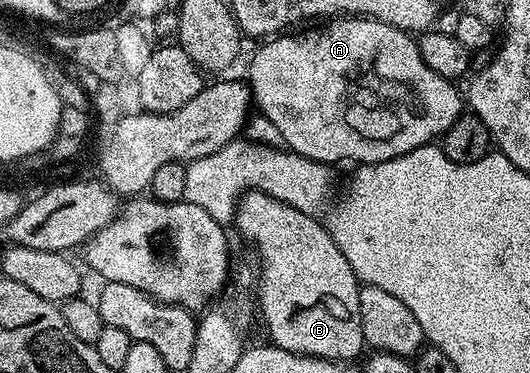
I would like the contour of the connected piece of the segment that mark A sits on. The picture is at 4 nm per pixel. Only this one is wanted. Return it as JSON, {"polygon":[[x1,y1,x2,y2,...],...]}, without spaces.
{"polygon":[[362,16,332,18,321,24,324,24,321,28,312,28,309,32,298,33,297,36,280,34,275,38,265,39,261,43,264,45,253,54,252,61,248,64,246,83,252,89,252,99,255,107,258,109,259,115,265,116,270,122,274,122,278,134,282,134,285,145,291,151,329,166,335,166,339,160,356,160,357,165,377,164,378,162,386,162,390,158,398,158,402,154,410,154,410,150,414,150,423,144,431,144,437,138,443,137,444,132,450,130,450,126,454,126,454,122,462,114,461,89,459,92,453,81,442,78,434,70,430,70,426,66,426,62,422,62,419,43,409,33,390,26,381,20]]}

